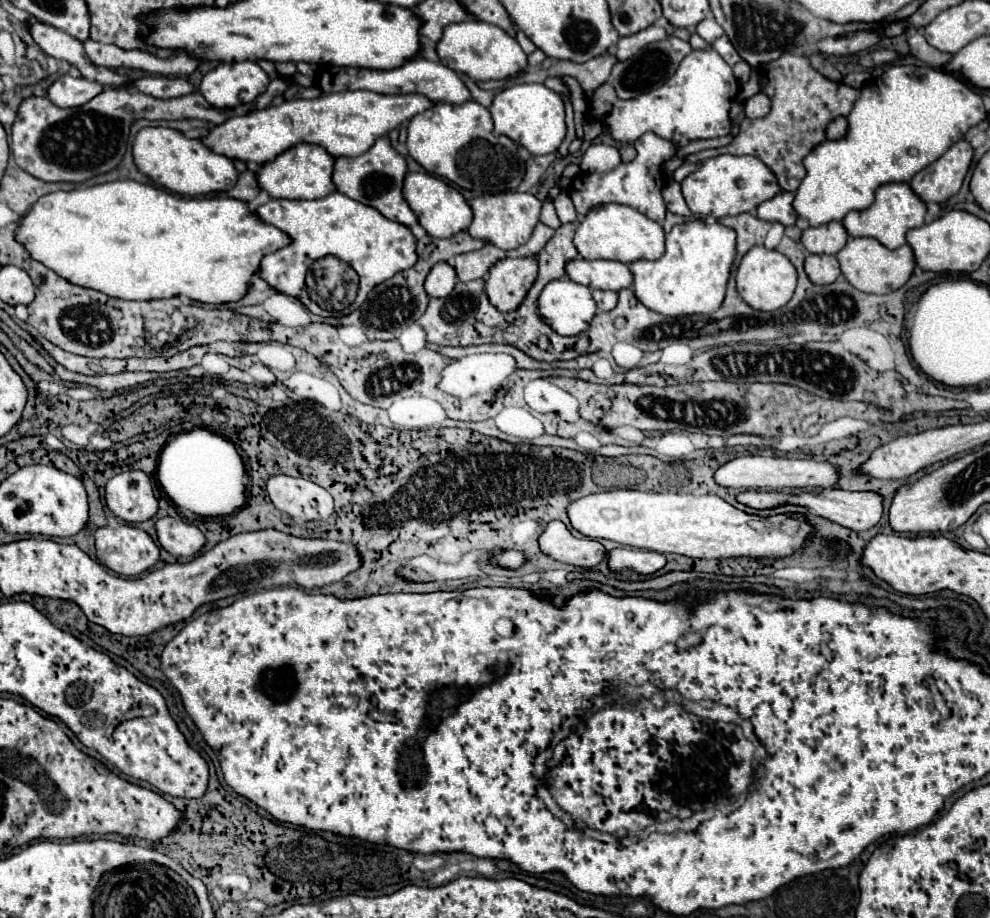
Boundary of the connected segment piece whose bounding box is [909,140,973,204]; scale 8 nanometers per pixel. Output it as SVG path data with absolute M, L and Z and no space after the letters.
M967 140L953 144L939 160L923 168L911 178L911 190L923 202L945 202L959 192L963 178L971 166L973 148Z

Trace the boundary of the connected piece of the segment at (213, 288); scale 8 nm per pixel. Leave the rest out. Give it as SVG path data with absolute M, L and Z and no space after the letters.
M115 180L41 196L19 222L15 240L27 248L33 260L51 268L57 276L111 298L157 300L183 294L209 304L241 300L251 276L259 270L261 258L291 242L285 232L259 220L241 200L175 196L135 180Z

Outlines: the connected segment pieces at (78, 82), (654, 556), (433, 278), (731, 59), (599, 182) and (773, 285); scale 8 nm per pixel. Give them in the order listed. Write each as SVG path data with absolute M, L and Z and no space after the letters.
M65 74L65 76L59 76L47 88L47 98L59 108L73 108L73 106L83 106L101 90L103 86L97 82L91 82L87 78L73 78Z
M617 548L607 556L607 566L611 572L635 572L639 576L653 576L667 564L667 558L659 552L635 550L635 548Z
M439 262L427 274L425 292L429 296L433 296L433 298L443 298L443 296L449 296L451 294L455 282L457 282L455 270L447 262Z
M721 36L721 38L717 38L715 42L713 42L713 48L719 52L719 56L729 64L729 66L733 66L733 64L737 64L741 58L739 58L739 54L735 52L735 48L733 48L733 44L729 42L729 38L727 36Z
M647 132L635 142L635 150L637 150L637 158L629 164L619 164L617 168L613 168L611 172L605 172L605 174L581 172L573 178L573 182L571 182L571 200L573 200L575 210L581 218L593 206L615 202L615 204L631 206L631 208L639 210L641 214L645 214L647 218L651 218L659 224L665 220L667 208L665 208L665 202L661 198L661 188L663 188L661 164L675 156L675 146L671 142L655 136L653 132Z
M755 246L747 252L747 256L743 256L743 260L737 268L735 280L737 280L739 296L751 308L771 312L791 300L791 296L795 292L795 284L797 284L797 272L793 268L793 264L787 260L787 256L783 256L781 252L767 250L765 246Z

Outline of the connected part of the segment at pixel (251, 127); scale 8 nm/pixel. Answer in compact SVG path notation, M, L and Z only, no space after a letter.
M355 90L355 92L341 92L341 94L325 94L321 98L313 98L313 100L289 100L283 102L279 106L271 106L271 108L263 108L263 110L253 110L245 116L233 116L229 118L225 124L213 126L209 130L209 134L203 138L205 146L209 146L211 150L215 150L217 154L223 154L231 160L239 158L243 162L257 162L257 164L265 164L275 160L277 154L285 152L287 148L299 144L299 142L309 142L309 144L317 144L323 146L333 158L339 156L361 156L363 152L367 152L367 148L371 148L371 144L379 138L385 136L387 132L395 130L399 124L411 120L415 114L421 114L429 108L433 108L435 102L431 102L427 96L423 94L397 94L397 96L385 96L385 94L377 94L377 92L369 92L369 90Z

